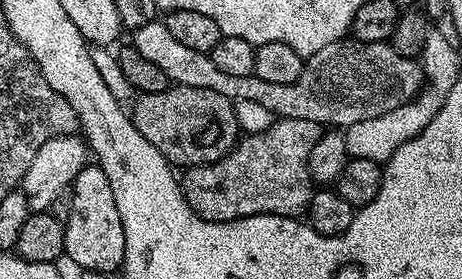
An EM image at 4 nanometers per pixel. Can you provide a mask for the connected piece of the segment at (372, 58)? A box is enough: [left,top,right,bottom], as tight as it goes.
[133,20,425,127]

